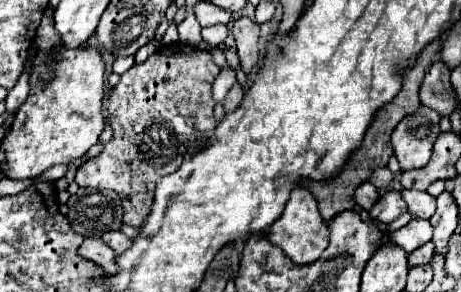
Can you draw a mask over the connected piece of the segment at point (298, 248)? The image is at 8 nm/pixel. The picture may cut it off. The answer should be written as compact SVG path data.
M303 186L293 188L283 216L271 226L271 230L267 232L267 238L269 242L277 244L295 264L311 264L321 258L323 250L329 246L329 230L317 210L317 200L307 188Z

